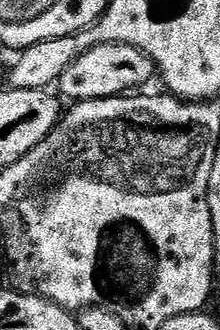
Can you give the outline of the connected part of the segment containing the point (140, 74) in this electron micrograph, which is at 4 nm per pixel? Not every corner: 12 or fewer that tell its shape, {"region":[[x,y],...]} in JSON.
{"region":[[95,44],[58,81],[68,102],[140,90],[152,59],[134,46]]}

